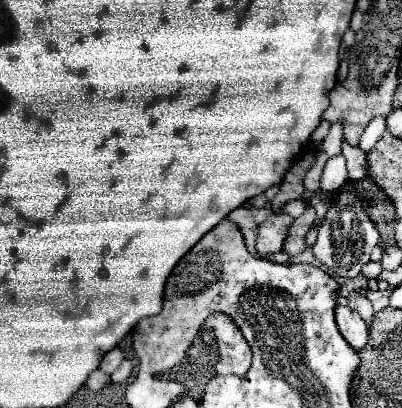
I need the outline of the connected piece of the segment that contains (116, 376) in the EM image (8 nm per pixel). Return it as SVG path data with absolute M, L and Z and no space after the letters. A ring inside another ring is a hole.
M125 359L123 361L123 365L111 375L111 379L113 379L113 383L125 383L127 379L129 379L129 375L131 375L131 371L133 371L133 367L131 367L131 363Z

